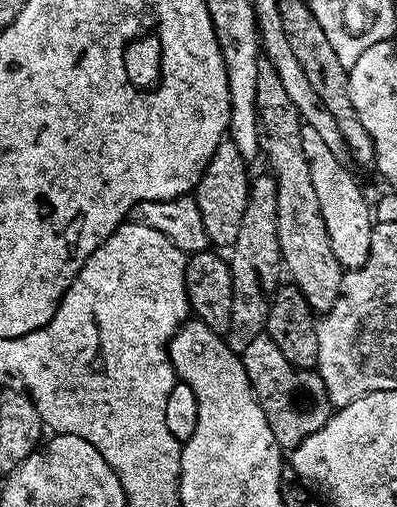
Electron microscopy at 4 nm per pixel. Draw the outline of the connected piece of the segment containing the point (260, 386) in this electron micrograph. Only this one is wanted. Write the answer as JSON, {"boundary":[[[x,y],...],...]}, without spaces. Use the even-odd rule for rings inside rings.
{"boundary":[[[259,334],[259,342],[255,341],[255,346],[247,346],[241,351],[243,367],[261,412],[265,412],[269,428],[273,428],[277,444],[284,451],[290,452],[301,444],[301,440],[305,440],[326,424],[333,413],[333,407],[323,393],[323,381],[318,373],[314,369],[296,368],[271,338],[263,342],[266,335]]]}

